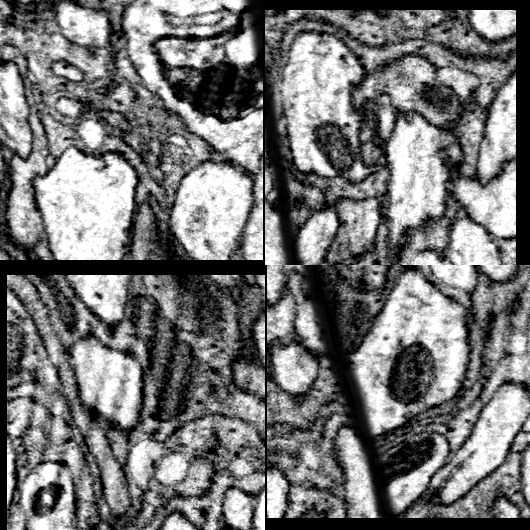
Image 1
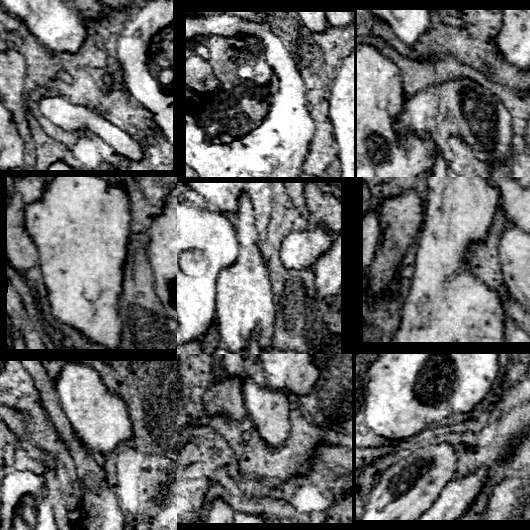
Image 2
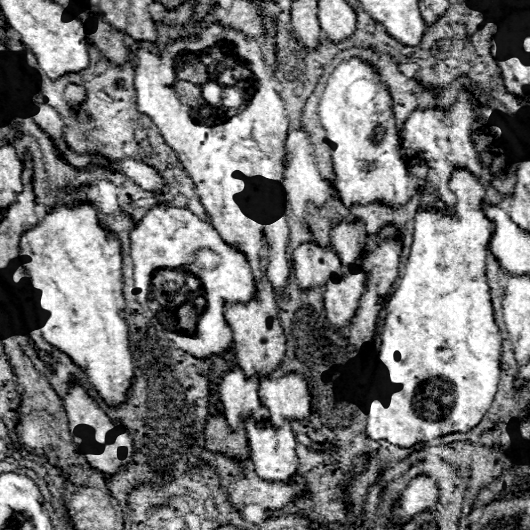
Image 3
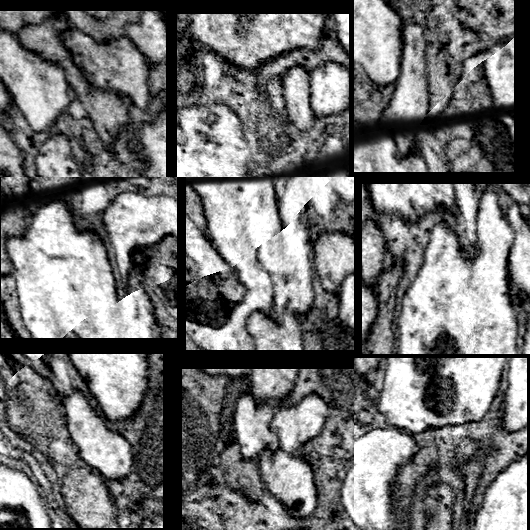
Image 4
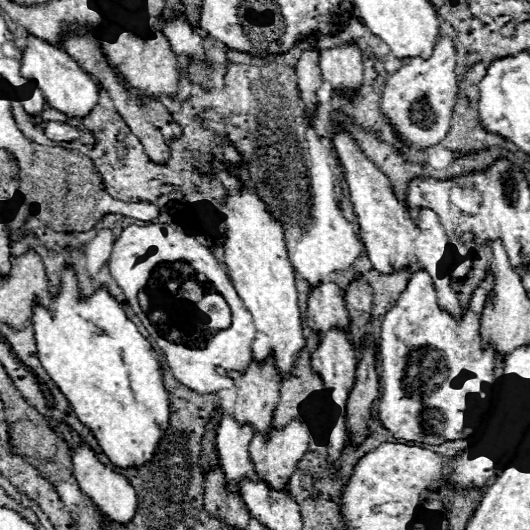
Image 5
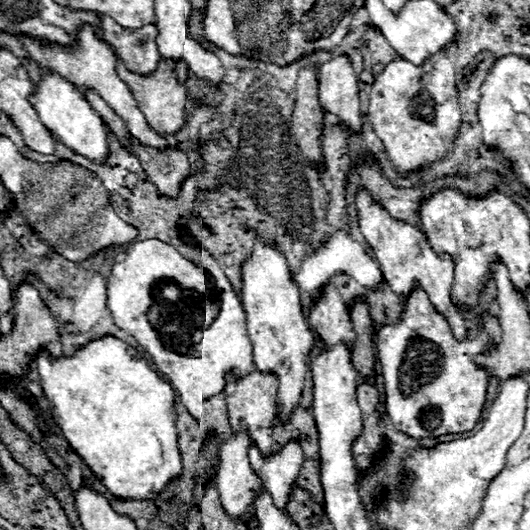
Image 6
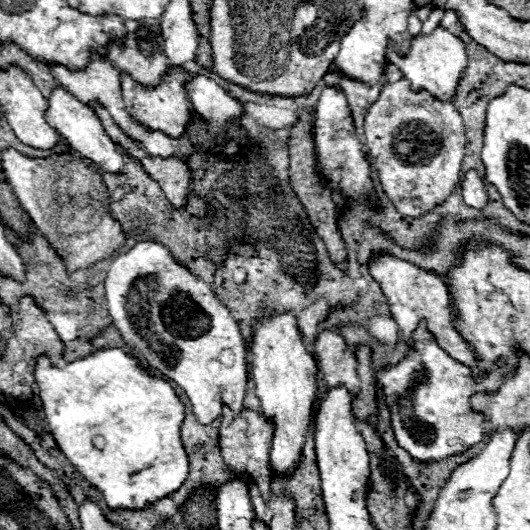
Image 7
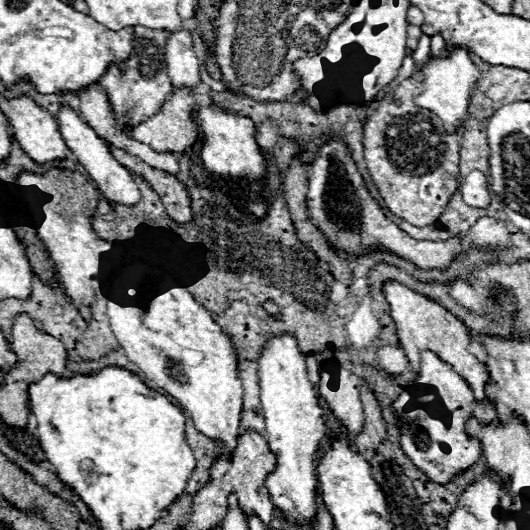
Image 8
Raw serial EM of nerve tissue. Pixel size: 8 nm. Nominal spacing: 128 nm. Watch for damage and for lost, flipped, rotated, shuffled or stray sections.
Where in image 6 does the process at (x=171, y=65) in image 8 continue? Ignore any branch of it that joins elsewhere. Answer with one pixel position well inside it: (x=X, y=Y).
(x=172, y=6)

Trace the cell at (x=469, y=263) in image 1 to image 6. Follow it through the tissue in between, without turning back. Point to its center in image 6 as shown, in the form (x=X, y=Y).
(x=451, y=483)

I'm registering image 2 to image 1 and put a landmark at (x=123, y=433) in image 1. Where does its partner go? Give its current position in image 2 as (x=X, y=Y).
(x=109, y=433)

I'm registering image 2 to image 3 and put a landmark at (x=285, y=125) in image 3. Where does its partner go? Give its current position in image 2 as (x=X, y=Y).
(x=294, y=136)

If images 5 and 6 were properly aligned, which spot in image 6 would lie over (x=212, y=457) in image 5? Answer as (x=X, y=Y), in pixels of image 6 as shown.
(x=212, y=444)

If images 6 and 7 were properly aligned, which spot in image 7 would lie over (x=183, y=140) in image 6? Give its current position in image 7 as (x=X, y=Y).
(x=183, y=127)

